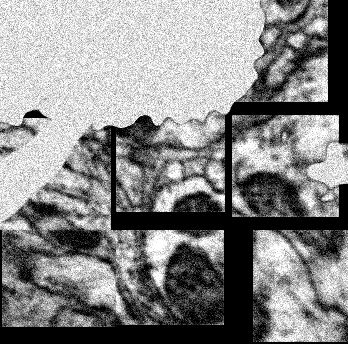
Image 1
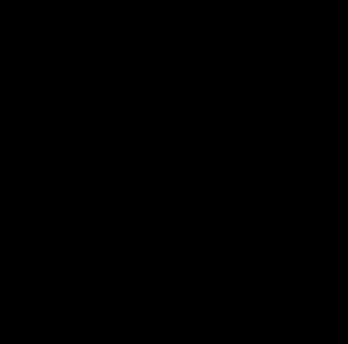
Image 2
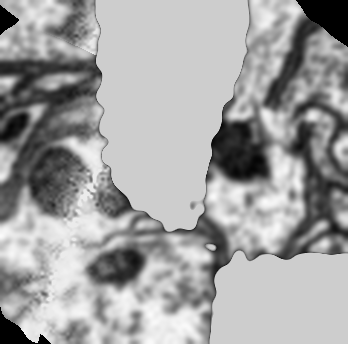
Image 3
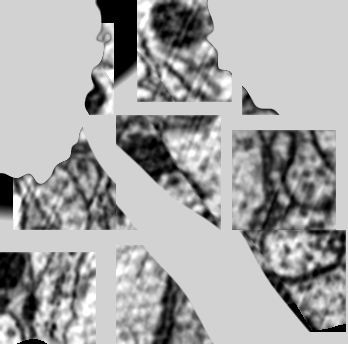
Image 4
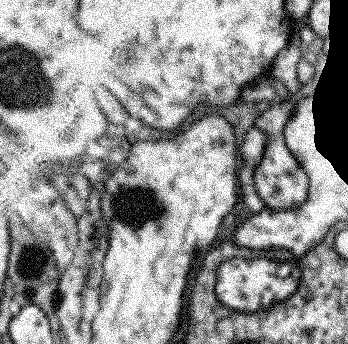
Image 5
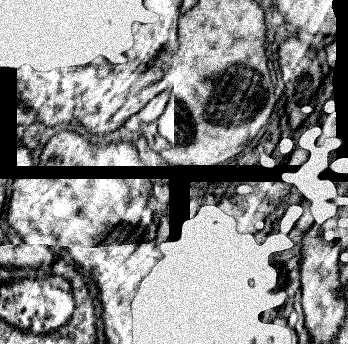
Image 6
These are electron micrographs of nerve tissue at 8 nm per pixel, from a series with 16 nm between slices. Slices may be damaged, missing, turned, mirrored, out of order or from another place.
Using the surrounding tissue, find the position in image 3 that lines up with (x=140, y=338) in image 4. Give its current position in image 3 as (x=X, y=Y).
(x=280, y=40)

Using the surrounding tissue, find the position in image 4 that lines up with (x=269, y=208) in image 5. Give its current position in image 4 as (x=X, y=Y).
(x=300, y=206)

